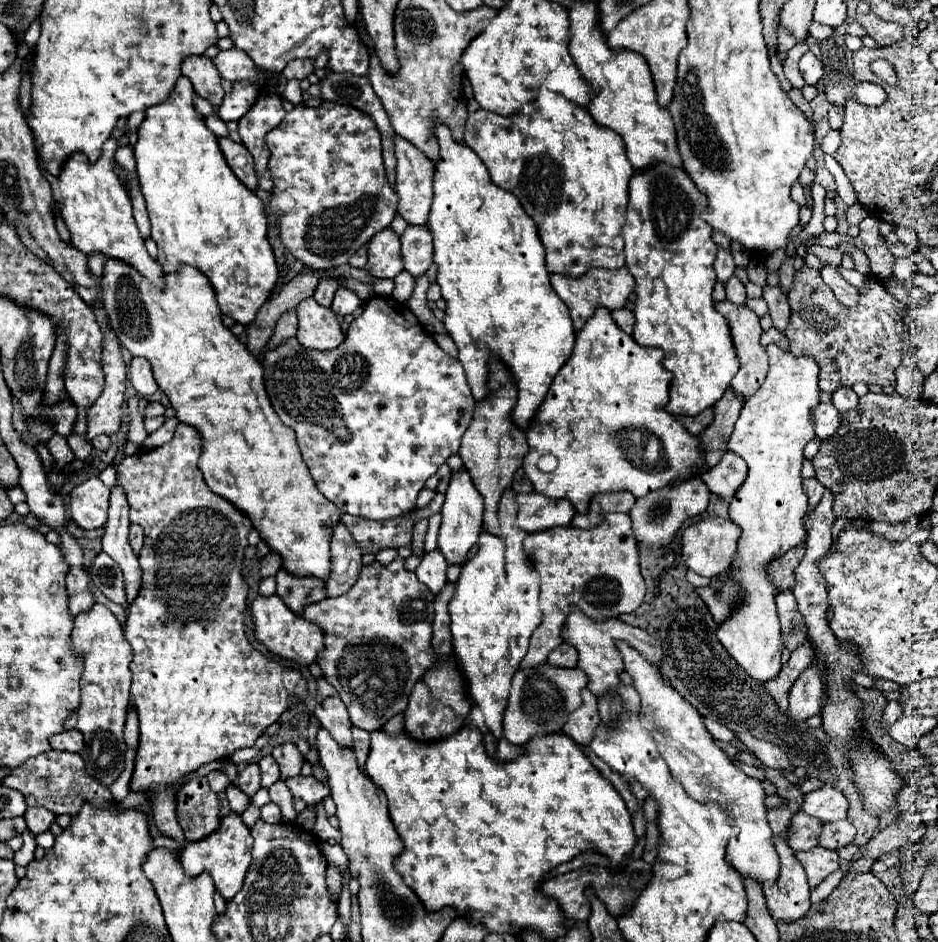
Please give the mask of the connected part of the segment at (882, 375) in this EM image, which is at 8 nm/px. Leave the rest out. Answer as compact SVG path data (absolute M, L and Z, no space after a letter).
M804 265L796 271L794 285L788 291L792 309L786 337L794 355L814 357L820 367L820 389L834 393L838 387L852 387L854 383L894 385L897 367L912 367L912 351L906 349L906 309L914 307L892 297L876 277L866 279L868 289L860 295L856 307L844 307L822 281L820 269Z

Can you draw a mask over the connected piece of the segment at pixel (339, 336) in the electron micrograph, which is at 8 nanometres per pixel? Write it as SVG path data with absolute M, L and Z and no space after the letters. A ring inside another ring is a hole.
M312 297L298 307L298 335L296 339L306 349L336 349L344 341L344 333L332 309L318 305Z

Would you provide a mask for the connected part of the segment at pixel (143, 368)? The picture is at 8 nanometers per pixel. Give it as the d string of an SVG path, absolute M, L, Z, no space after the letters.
M134 357L132 359L132 365L130 365L130 371L128 371L128 377L130 377L130 383L134 385L134 389L140 393L140 395L154 395L158 391L158 385L156 385L156 379L152 375L152 367L150 363L144 359L144 357Z

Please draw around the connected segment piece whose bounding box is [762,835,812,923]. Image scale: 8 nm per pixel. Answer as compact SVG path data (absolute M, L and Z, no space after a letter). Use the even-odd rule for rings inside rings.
M788 835L774 837L774 847L780 855L780 877L774 885L766 883L762 891L772 919L776 919L776 923L792 923L802 919L810 909L810 887L802 865L788 847Z

